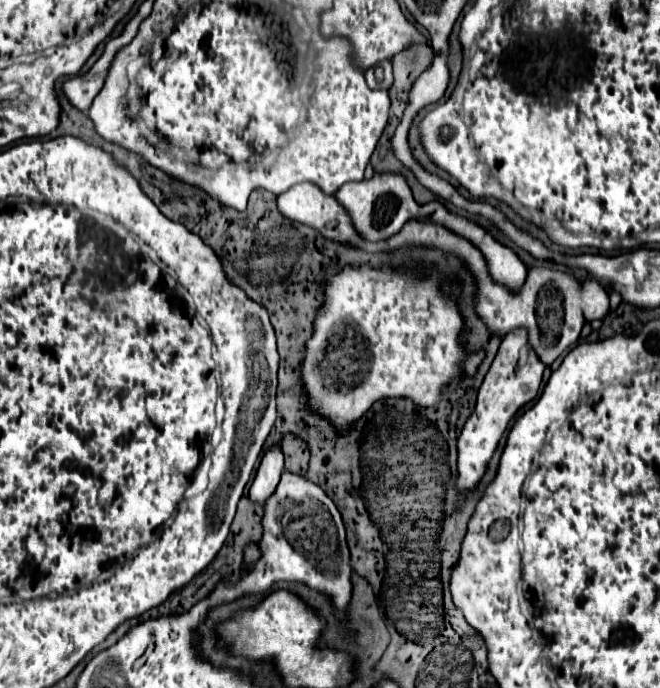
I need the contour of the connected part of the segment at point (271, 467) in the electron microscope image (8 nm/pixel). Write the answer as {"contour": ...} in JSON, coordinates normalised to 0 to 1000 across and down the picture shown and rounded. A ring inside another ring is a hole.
{"contour":[[[424,653],[406,656],[400,661],[400,667],[397,667],[397,673],[391,679],[388,696],[385,696],[382,708],[379,708],[379,725],[382,725],[382,731],[400,734],[403,725],[409,725],[409,719],[418,714],[418,708],[424,702],[427,685],[430,685],[427,656]]]}

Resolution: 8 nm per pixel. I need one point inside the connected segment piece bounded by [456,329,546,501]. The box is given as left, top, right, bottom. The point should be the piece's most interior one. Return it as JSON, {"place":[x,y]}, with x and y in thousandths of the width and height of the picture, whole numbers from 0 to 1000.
{"place":[779,551]}

